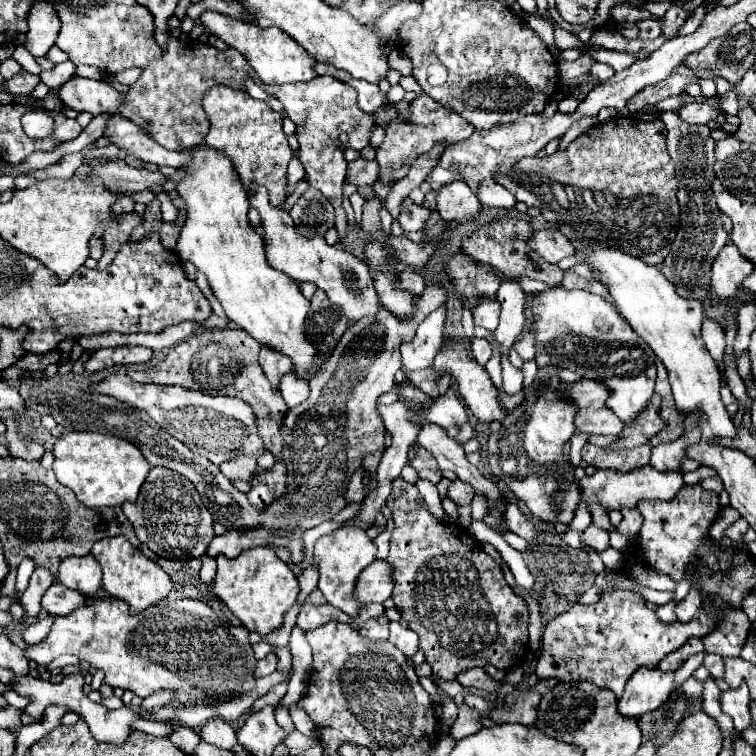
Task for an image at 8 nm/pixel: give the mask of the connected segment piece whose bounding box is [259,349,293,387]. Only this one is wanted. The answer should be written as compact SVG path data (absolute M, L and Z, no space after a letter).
M261 349L261 355L259 355L259 363L263 367L263 373L265 377L269 379L269 383L273 383L273 387L279 387L279 381L285 373L291 371L291 361L271 349Z

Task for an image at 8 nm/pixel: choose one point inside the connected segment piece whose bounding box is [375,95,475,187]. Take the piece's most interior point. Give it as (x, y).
(434, 123)

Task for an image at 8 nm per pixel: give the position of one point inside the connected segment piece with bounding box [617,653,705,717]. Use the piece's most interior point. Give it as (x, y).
(648, 689)

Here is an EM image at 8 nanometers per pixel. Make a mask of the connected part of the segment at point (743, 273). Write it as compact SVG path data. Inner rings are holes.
M727 243L713 261L711 291L719 297L731 297L741 287L741 281L751 275L753 267L755 263L749 263L733 243Z

